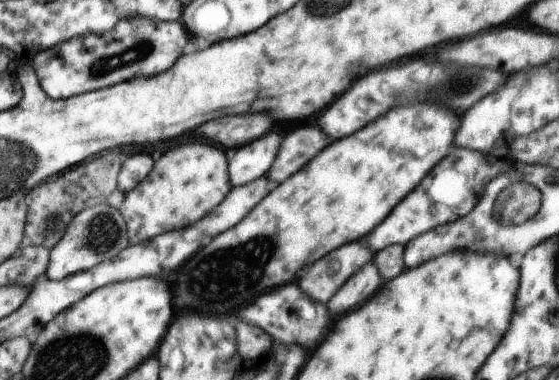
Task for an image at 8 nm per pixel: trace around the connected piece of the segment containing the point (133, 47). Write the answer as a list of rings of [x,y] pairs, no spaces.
[[[125,18],[111,31],[69,39],[51,50],[43,51],[30,63],[36,69],[39,84],[47,96],[55,100],[70,99],[72,96],[85,94],[85,91],[133,80],[133,77],[139,75],[151,77],[167,71],[179,59],[179,55],[183,55],[187,37],[189,35],[181,21]]]

